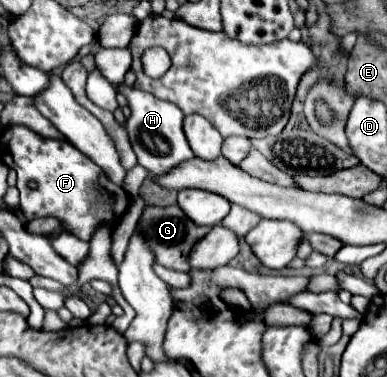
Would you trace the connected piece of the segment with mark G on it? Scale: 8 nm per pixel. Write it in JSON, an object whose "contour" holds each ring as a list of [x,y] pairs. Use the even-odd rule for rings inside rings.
{"contour":[[[146,206],[140,220],[138,220],[138,230],[142,232],[148,248],[152,248],[156,262],[178,270],[178,272],[190,272],[190,264],[188,264],[188,252],[192,250],[192,246],[210,232],[208,226],[196,226],[178,206]]]}

